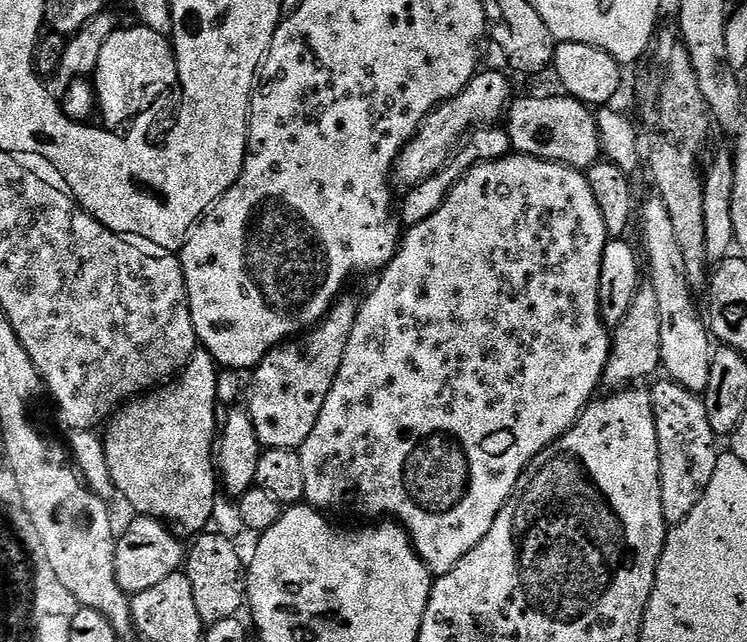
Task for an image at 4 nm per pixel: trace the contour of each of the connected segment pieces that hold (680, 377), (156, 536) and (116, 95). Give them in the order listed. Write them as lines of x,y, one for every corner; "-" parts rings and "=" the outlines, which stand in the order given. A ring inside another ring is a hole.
652,194
648,201
643,202
644,210
638,220
642,222
642,232
644,234
644,248
648,254
646,256
646,272
650,277
650,283
658,294
658,307
662,320
662,336
661,336
661,358
663,371
667,373
671,379
675,380
686,390
697,394
703,394
708,389
710,382
710,366
712,365
712,353
714,351
714,340
710,335
709,325
706,323
705,317
700,317
700,312
696,309
696,300
691,282
687,278
686,263
683,257
682,248
678,244
677,235
674,234
674,225
670,218
670,212
663,204
660,195
=
141,515
134,522
126,536
116,543
114,558
114,574
118,578
118,586
129,597
142,594
142,590
151,590
163,579
170,578
181,571
186,560
185,545
180,545
177,533
167,523
=
126,30
126,32
104,32
110,34
110,42
102,48
100,56
100,86
98,94
104,104
106,120
114,128
136,128
146,114
146,106
158,102
164,96
164,90
174,80
176,56
174,52
152,32
146,30
-
138,88
146,96
142,108
138,104

